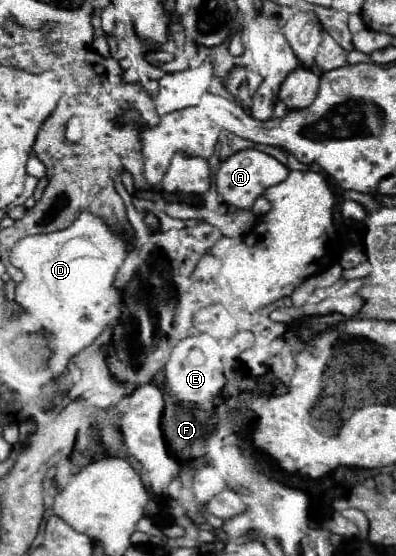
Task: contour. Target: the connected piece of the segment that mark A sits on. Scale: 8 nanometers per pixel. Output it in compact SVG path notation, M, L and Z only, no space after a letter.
M243 148L227 158L221 160L217 174L215 174L215 184L221 194L221 198L226 204L234 208L251 208L257 196L261 196L269 186L279 184L287 176L287 168L273 156L257 150L257 148Z

